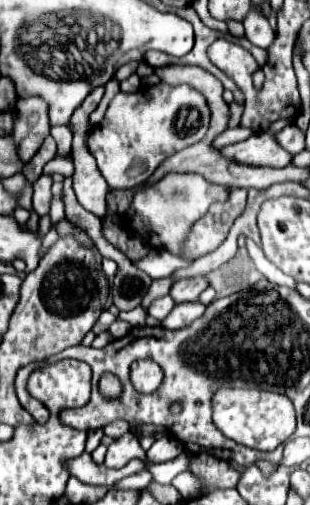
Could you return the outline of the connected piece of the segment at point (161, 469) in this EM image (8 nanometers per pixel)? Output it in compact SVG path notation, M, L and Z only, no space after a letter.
M184 451L180 457L172 459L172 461L168 461L168 463L160 463L160 465L148 463L146 469L152 473L152 477L156 479L156 483L168 485L178 473L182 473L182 471L190 471L190 455Z

